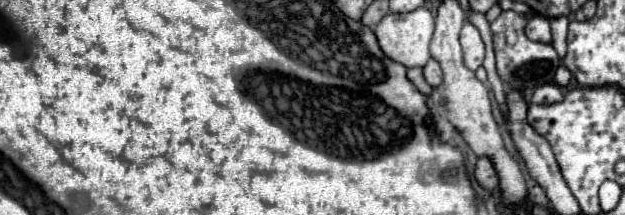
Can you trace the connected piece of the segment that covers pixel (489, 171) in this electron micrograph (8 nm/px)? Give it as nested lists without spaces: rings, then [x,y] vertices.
[[[479,158],[477,160],[477,168],[475,168],[475,178],[481,184],[481,188],[485,190],[495,190],[497,186],[497,178],[495,178],[495,168],[487,158]]]

